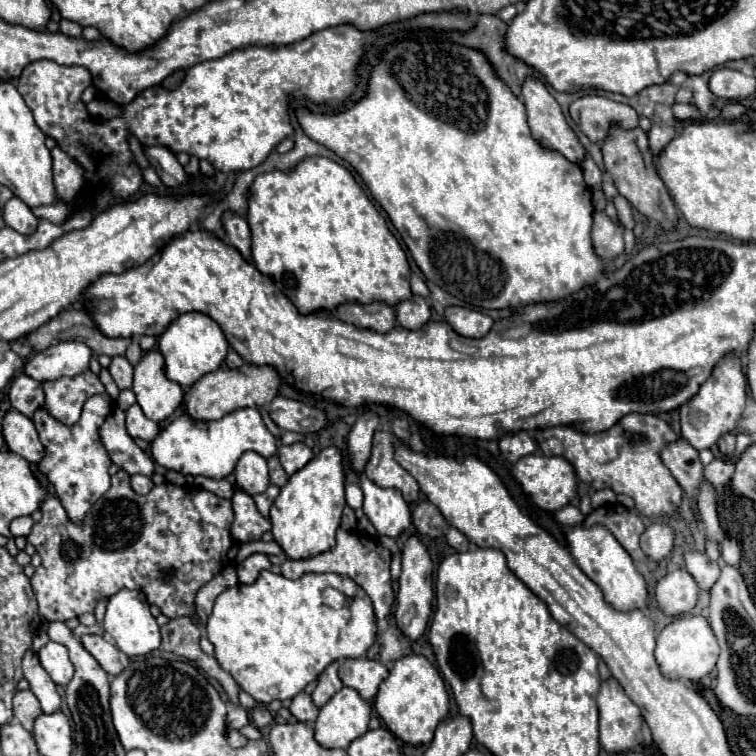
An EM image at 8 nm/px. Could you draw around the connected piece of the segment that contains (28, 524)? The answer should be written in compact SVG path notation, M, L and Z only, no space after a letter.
M21 516L21 518L15 518L11 524L9 524L9 530L11 530L11 536L17 538L17 536L29 536L31 528L33 528L33 518L31 516Z

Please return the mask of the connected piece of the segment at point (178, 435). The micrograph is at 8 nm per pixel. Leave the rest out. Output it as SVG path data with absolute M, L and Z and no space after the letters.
M239 408L225 414L221 420L209 420L209 422L197 422L189 414L181 414L167 428L163 428L161 434L151 442L151 452L159 466L207 478L229 476L239 456L247 450L253 450L263 458L269 458L277 452L275 438L263 424L257 408Z

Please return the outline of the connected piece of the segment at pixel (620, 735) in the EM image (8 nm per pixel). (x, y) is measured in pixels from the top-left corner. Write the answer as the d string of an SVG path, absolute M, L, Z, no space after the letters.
M613 676L601 682L597 706L601 746L609 754L633 750L641 732L641 710L631 702L623 686Z

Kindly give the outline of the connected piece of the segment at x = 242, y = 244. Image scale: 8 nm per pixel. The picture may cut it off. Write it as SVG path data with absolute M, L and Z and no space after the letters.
M227 210L223 214L223 228L229 242L243 254L245 260L251 260L251 234L249 234L249 226L245 218Z

